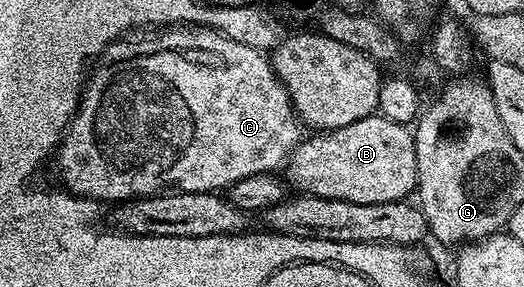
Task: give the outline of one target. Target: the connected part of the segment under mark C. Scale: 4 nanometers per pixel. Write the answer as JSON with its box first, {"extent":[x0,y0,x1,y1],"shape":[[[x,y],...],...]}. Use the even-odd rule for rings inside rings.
{"extent":[54,25,302,203],"shape":[[[169,25],[161,28],[153,37],[140,37],[137,41],[128,41],[129,39],[121,39],[113,41],[99,57],[95,58],[94,64],[91,66],[90,72],[87,74],[83,90],[80,94],[80,106],[76,108],[75,115],[70,118],[66,132],[63,134],[62,140],[55,150],[54,162],[56,161],[56,169],[60,172],[59,184],[63,186],[67,192],[76,194],[77,197],[87,197],[95,199],[97,202],[105,203],[104,201],[116,201],[112,203],[123,203],[138,197],[154,197],[158,193],[214,193],[217,191],[227,190],[229,185],[238,183],[242,179],[246,179],[250,175],[258,175],[259,173],[270,173],[280,168],[287,162],[288,156],[295,151],[296,146],[302,140],[302,122],[296,116],[290,95],[286,91],[286,87],[278,79],[278,75],[272,70],[272,62],[261,50],[250,47],[246,43],[238,43],[234,39],[230,39],[225,33],[219,33],[217,29],[213,29],[207,25]]]}

